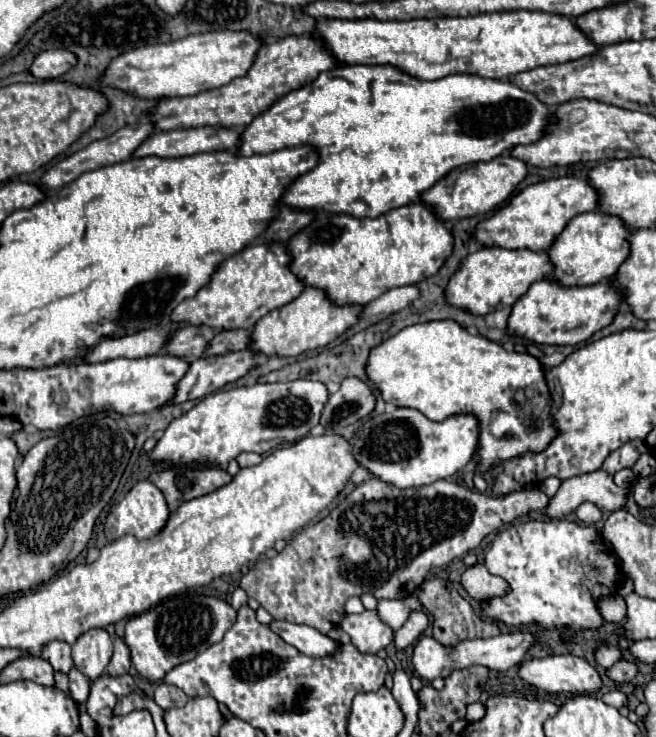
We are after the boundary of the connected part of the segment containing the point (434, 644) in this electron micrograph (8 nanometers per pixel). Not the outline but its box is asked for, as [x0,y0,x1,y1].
[412,633,534,681]

